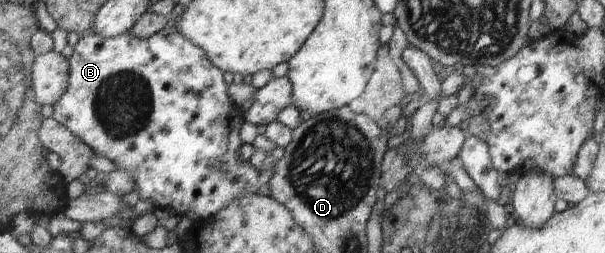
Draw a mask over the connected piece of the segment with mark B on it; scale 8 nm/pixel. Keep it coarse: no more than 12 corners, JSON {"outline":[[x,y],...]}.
{"outline":[[169,23],[89,29],[52,119],[205,220],[260,193],[244,110]]}

